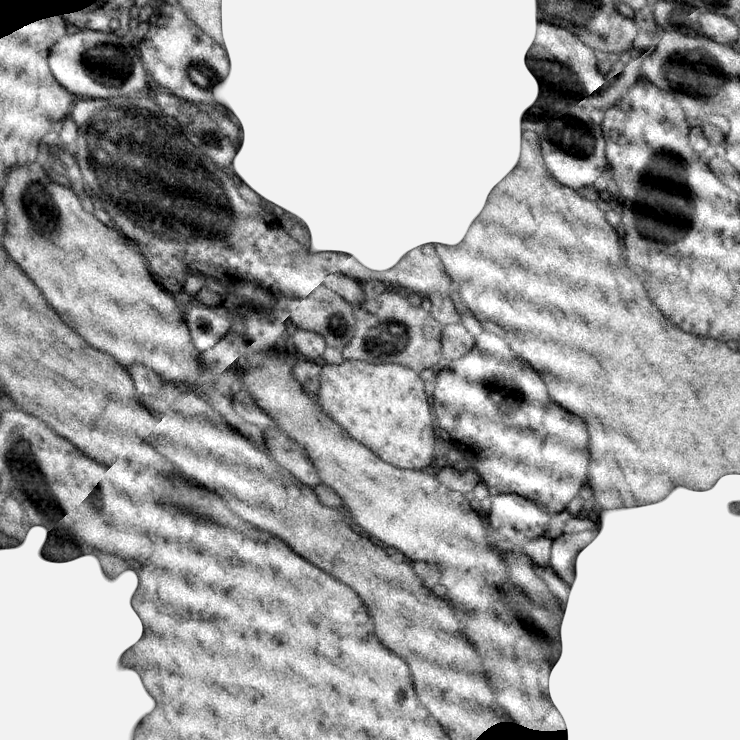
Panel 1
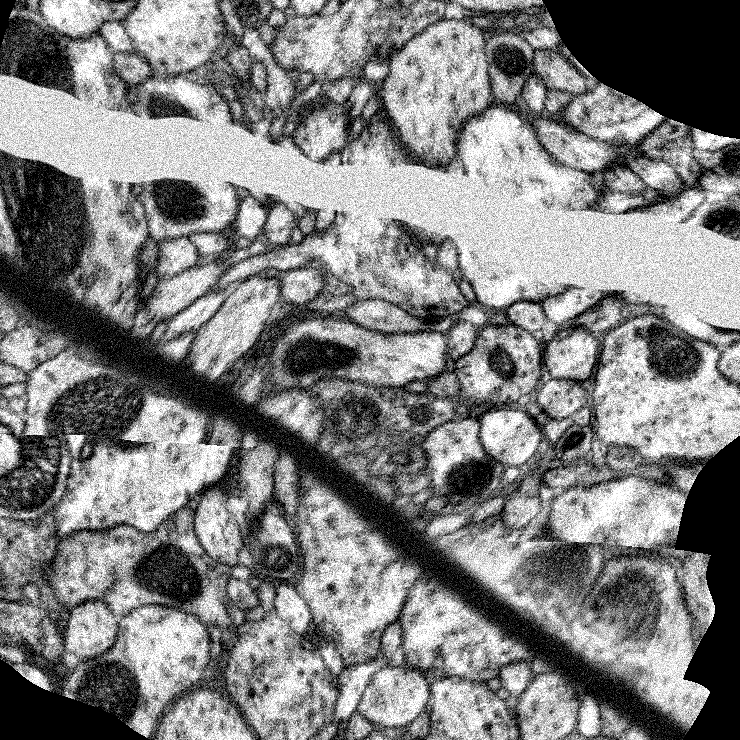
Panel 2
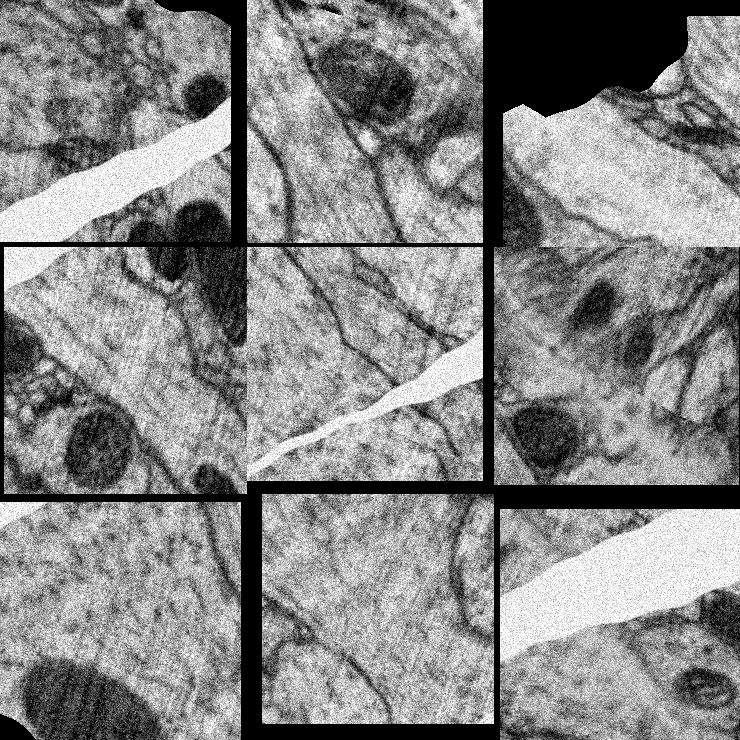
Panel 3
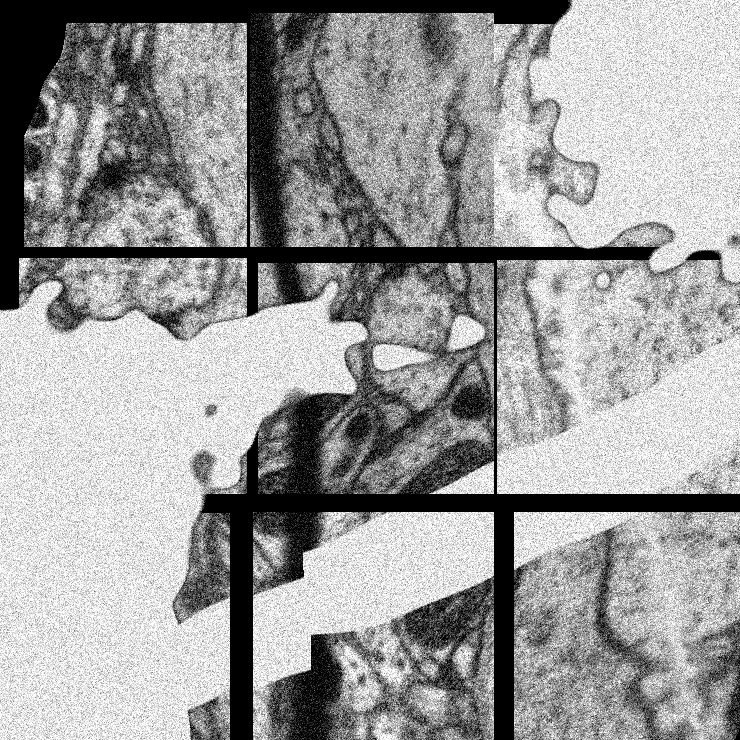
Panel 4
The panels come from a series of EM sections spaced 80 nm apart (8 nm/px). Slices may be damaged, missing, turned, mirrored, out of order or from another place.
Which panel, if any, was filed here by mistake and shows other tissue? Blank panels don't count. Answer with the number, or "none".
2

